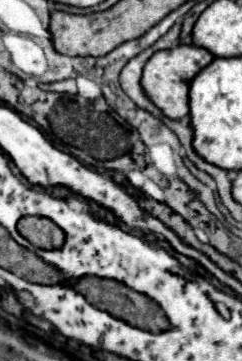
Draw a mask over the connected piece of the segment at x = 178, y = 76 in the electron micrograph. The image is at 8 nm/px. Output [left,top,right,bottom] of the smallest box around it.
[141,45,213,119]

